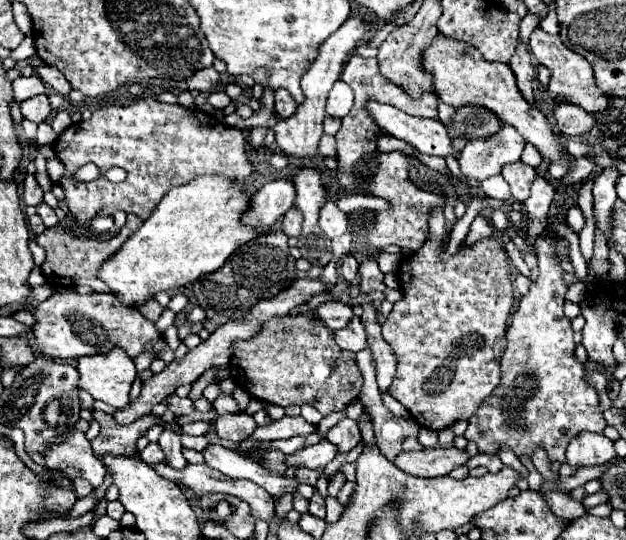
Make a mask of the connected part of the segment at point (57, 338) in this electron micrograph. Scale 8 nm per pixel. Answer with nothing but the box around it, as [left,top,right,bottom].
[31,292,167,360]

